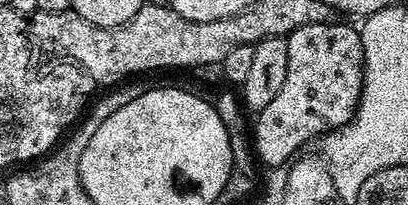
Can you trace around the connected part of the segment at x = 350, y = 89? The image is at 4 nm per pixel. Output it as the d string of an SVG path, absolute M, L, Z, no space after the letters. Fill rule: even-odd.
M343 23L298 27L286 40L286 79L278 95L254 117L254 153L264 167L284 165L308 142L352 120L364 90L364 48L359 28L351 29Z

